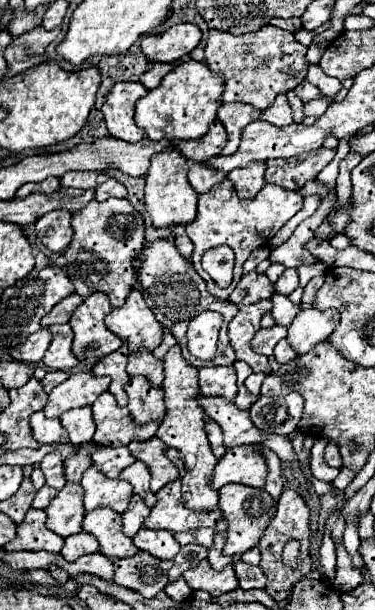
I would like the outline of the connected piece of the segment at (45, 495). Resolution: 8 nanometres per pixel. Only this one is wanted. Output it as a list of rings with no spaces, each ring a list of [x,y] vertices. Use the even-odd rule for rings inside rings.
[[[44,484],[44,486],[36,492],[36,498],[34,498],[34,502],[32,502],[32,508],[46,508],[56,494],[58,494],[56,488],[50,488],[48,484]]]

